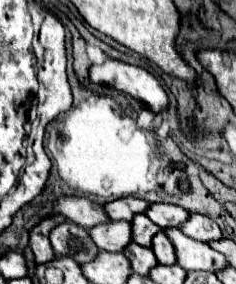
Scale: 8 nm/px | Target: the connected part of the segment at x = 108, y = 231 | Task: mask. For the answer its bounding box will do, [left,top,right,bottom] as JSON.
[88,221,130,251]

